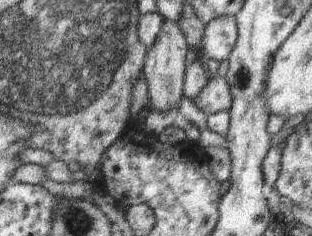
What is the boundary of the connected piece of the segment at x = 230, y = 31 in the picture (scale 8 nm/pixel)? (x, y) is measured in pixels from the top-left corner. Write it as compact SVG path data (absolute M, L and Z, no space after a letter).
M220 16L205 25L201 41L201 58L226 61L237 40L237 21L234 16Z

